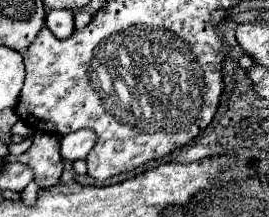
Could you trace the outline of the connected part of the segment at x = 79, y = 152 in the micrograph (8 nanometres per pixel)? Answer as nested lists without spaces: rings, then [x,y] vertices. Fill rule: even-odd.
[[[93,130],[71,132],[67,136],[61,136],[61,156],[65,160],[73,160],[73,162],[87,158],[93,144],[95,144],[95,132]]]

